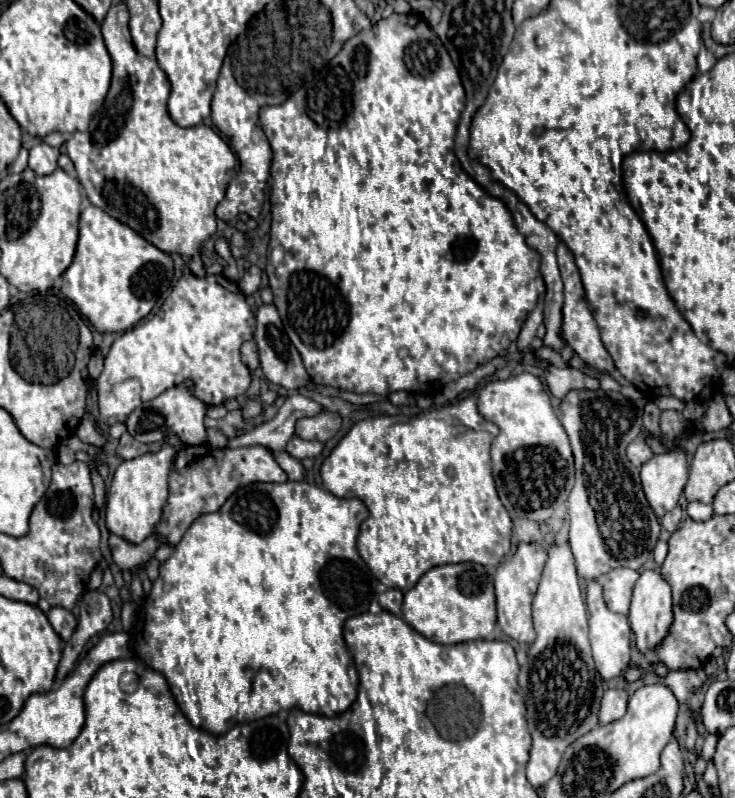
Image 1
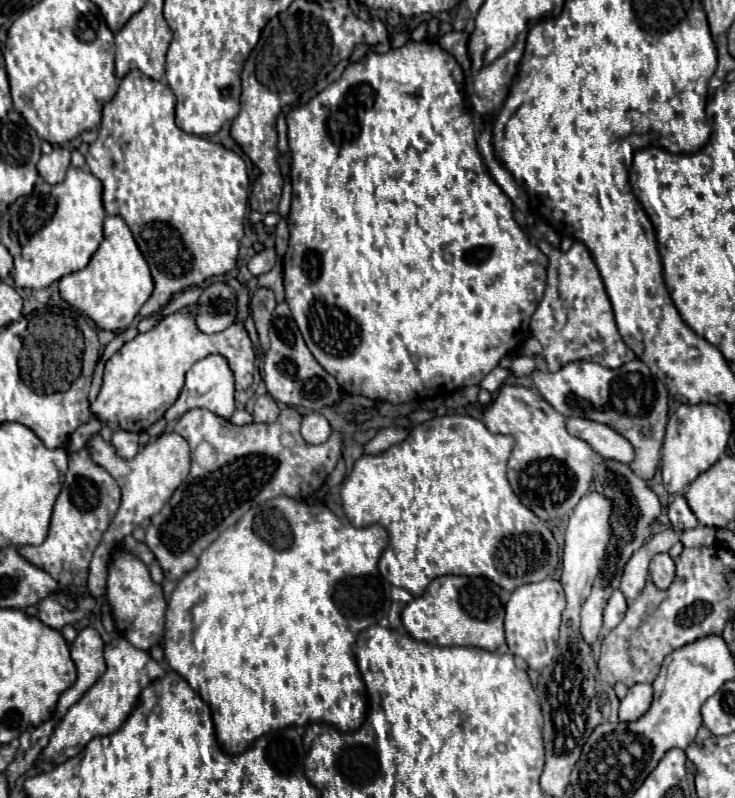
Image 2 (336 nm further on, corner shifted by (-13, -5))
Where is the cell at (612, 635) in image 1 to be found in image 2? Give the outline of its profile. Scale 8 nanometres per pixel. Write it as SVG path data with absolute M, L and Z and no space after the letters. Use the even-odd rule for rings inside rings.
M615 591L609 597L609 603L607 603L605 611L603 611L603 627L605 629L615 629L621 623L625 611L627 611L627 601L625 601L621 591Z

